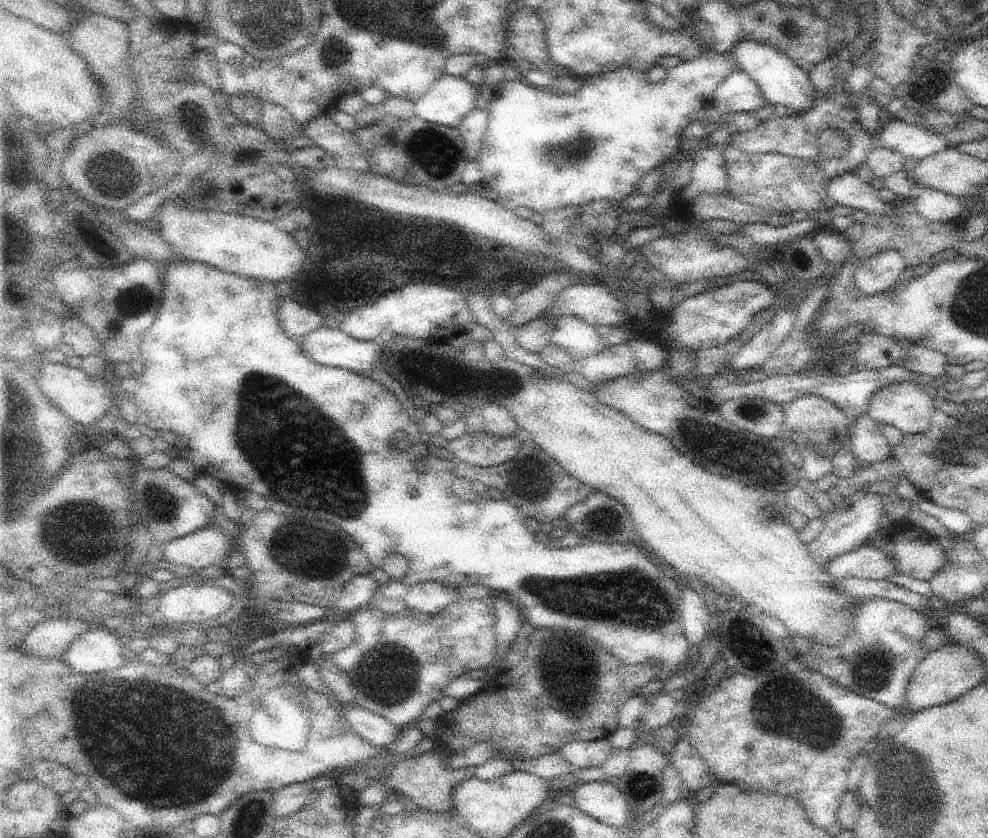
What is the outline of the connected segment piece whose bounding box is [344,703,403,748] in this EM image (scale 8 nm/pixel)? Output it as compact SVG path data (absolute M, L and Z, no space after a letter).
M356 703L345 707L344 716L350 726L370 744L390 748L398 742L403 728Z

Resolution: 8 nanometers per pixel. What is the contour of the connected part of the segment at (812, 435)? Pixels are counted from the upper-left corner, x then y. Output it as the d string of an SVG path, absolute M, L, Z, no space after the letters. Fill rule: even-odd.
M804 395L789 402L783 407L786 422L786 433L794 431L805 434L808 440L818 449L818 454L832 458L840 448L847 447L849 420L843 410L830 399L820 395Z

